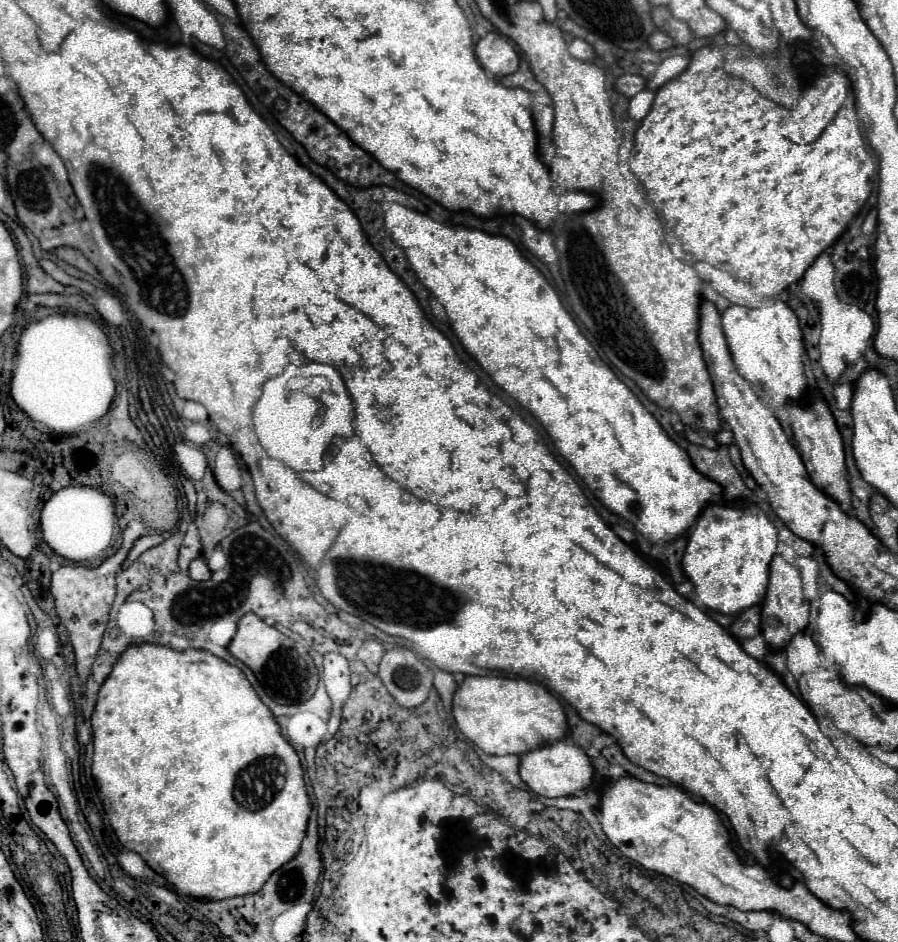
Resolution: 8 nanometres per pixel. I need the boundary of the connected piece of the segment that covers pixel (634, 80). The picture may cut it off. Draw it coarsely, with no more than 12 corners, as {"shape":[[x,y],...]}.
{"shape":[[622,75],[614,89],[626,97],[634,97],[646,81],[640,75]]}

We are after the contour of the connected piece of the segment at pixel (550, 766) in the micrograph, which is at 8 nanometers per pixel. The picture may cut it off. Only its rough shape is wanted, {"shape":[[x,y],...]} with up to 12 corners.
{"shape":[[556,741],[522,755],[536,795],[568,797],[592,785],[584,749]]}

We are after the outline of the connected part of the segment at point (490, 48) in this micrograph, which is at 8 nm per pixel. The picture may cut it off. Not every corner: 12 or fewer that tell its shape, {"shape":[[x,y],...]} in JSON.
{"shape":[[494,31],[476,43],[476,59],[496,77],[514,73],[514,45]]}

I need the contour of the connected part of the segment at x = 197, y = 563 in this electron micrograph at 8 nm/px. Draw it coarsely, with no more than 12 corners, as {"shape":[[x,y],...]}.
{"shape":[[200,557],[190,563],[194,581],[208,581],[212,571]]}

